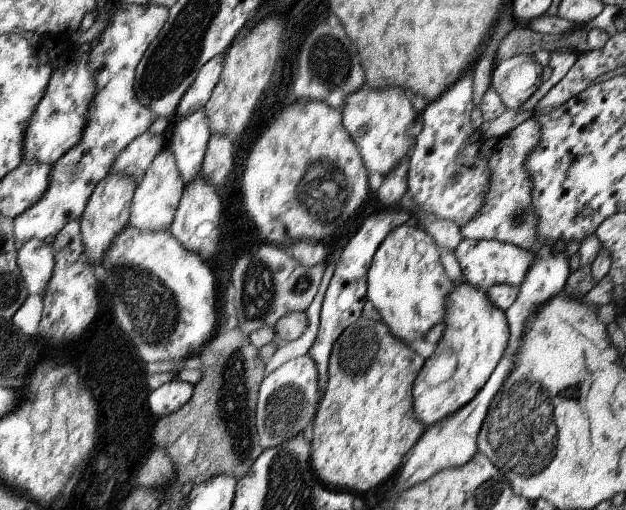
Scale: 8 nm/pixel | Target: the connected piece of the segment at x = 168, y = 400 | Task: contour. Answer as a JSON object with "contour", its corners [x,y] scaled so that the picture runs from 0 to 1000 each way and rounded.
{"contour":[[[273,745],[248,763],[236,776],[243,810],[259,820],[283,808],[308,776],[312,755]]]}

